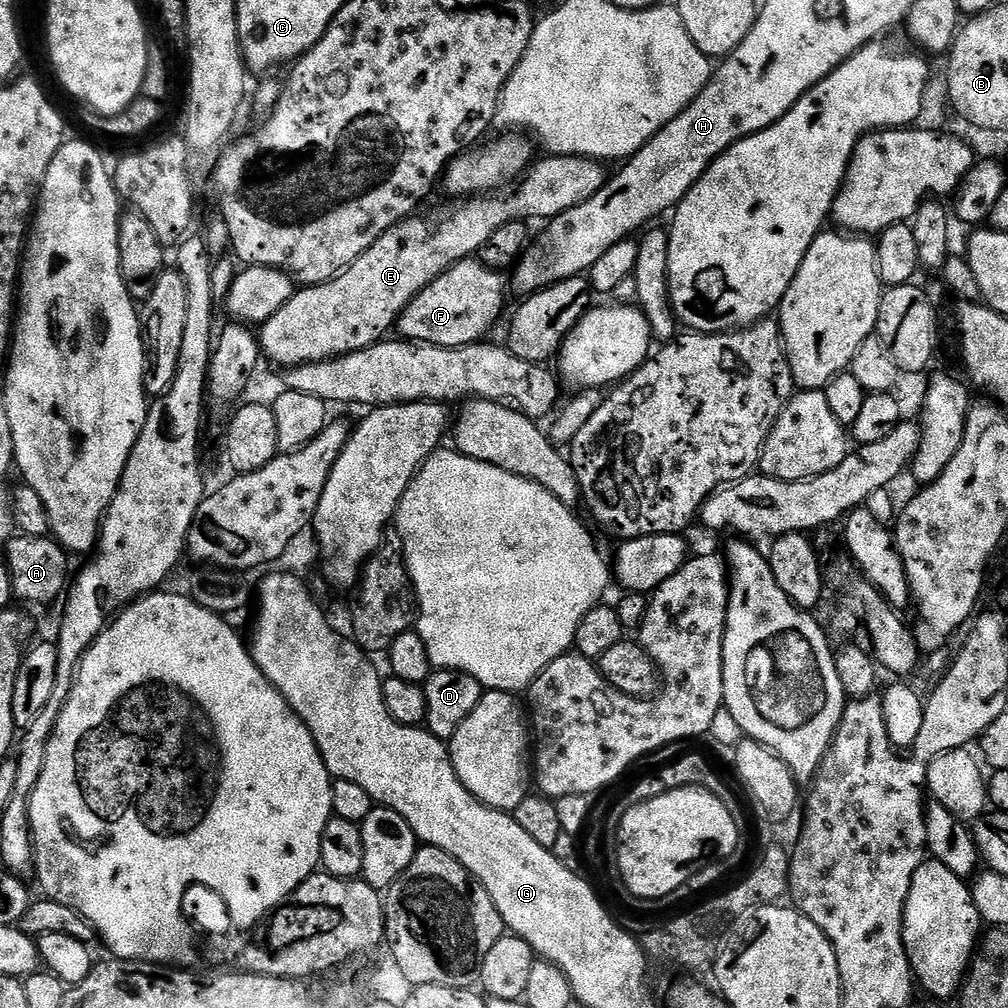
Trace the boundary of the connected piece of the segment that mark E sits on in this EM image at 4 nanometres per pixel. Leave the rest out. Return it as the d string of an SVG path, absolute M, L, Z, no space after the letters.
M548 154L543 158L545 160L537 159L518 182L498 188L495 192L456 198L448 202L452 204L440 204L425 216L413 214L405 220L398 221L341 276L335 276L325 284L310 284L293 291L290 302L286 302L286 306L282 306L278 314L274 314L264 324L259 325L258 339L263 359L273 360L274 363L281 364L281 369L287 370L297 368L299 364L333 360L336 356L345 356L379 344L391 333L388 332L391 328L393 331L397 327L406 306L419 292L426 290L426 286L430 286L434 278L438 278L458 262L475 257L480 248L486 246L490 234L498 230L498 226L506 226L506 222L515 220L527 221L528 216L533 216L534 219L540 220L539 222L553 220L566 210L574 210L574 206L582 206L582 202L590 202L590 198L594 198L594 194L598 194L598 190L602 190L606 183L605 165L601 161L592 160L589 156Z

